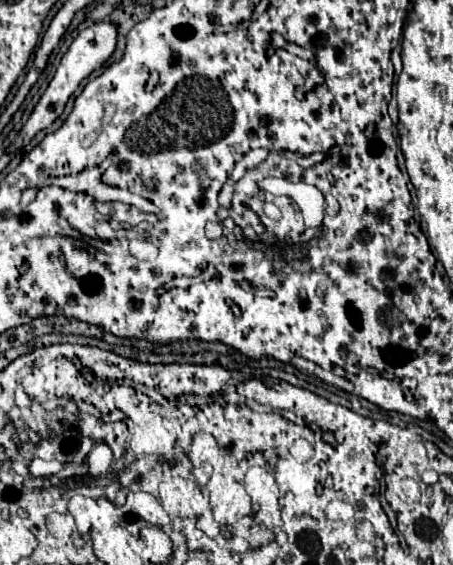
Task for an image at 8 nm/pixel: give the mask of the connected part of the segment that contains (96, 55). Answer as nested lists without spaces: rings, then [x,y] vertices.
[[[102,21],[102,23],[94,23],[92,27],[88,27],[88,29],[84,29],[84,31],[78,33],[78,37],[72,41],[70,49],[68,49],[66,55],[62,57],[62,61],[60,61],[60,65],[58,65],[58,69],[56,69],[56,73],[54,73],[54,77],[52,77],[48,89],[44,91],[44,95],[40,97],[38,105],[34,107],[30,119],[28,119],[26,125],[22,127],[24,143],[30,143],[30,139],[32,139],[38,131],[46,129],[48,125],[54,123],[56,117],[62,115],[66,101],[68,101],[70,95],[78,89],[78,85],[82,83],[82,79],[86,79],[94,69],[98,69],[98,67],[112,55],[112,51],[116,49],[116,33],[118,33],[118,31],[116,31],[116,25],[114,25],[114,23],[104,23],[104,21]]]

